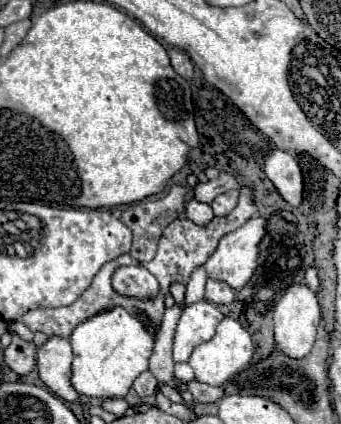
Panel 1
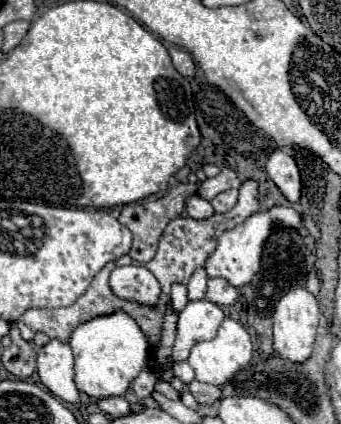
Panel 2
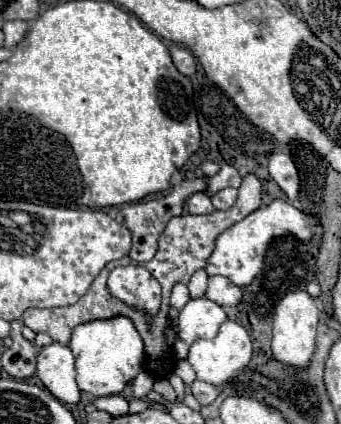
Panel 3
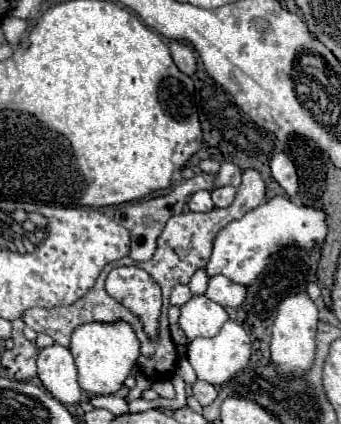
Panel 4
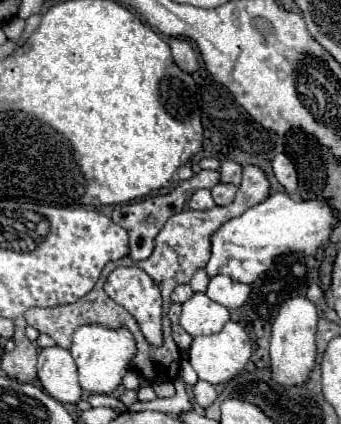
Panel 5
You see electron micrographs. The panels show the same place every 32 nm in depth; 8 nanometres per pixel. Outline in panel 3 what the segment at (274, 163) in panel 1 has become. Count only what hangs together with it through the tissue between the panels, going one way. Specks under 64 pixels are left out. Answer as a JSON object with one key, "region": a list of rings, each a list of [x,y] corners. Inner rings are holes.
{"region":[[[276,152],[276,154],[272,154],[268,168],[270,168],[270,176],[286,192],[286,196],[290,200],[296,200],[298,190],[300,190],[300,178],[298,178],[298,172],[296,172],[292,158],[288,154]]]}

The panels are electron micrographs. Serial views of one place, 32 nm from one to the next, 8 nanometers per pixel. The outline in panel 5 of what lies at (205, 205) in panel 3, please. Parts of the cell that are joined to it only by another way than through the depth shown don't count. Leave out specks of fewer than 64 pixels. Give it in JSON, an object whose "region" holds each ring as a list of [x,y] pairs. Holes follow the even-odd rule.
{"region":[[[196,190],[190,198],[190,208],[192,210],[208,210],[214,206],[214,200],[210,196],[210,190]]]}

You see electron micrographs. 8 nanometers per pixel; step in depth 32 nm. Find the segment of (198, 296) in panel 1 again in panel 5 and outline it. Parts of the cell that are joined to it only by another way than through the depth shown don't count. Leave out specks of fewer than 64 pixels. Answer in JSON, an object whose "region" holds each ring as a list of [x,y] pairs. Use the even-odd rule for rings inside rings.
{"region":[[[198,270],[194,276],[192,276],[192,280],[190,280],[190,286],[192,286],[192,290],[194,292],[206,292],[206,286],[208,286],[208,274],[204,272],[204,270]]]}

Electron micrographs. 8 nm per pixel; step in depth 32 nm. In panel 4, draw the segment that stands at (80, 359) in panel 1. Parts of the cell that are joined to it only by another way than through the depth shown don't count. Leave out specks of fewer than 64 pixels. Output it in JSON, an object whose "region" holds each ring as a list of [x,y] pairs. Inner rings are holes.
{"region":[[[124,322],[116,324],[84,324],[78,326],[72,334],[70,352],[76,360],[78,368],[78,384],[82,390],[90,392],[92,396],[98,394],[114,394],[124,386],[124,380],[128,374],[138,374],[136,368],[136,356],[140,354],[140,342],[136,340],[136,334],[132,328]]]}

